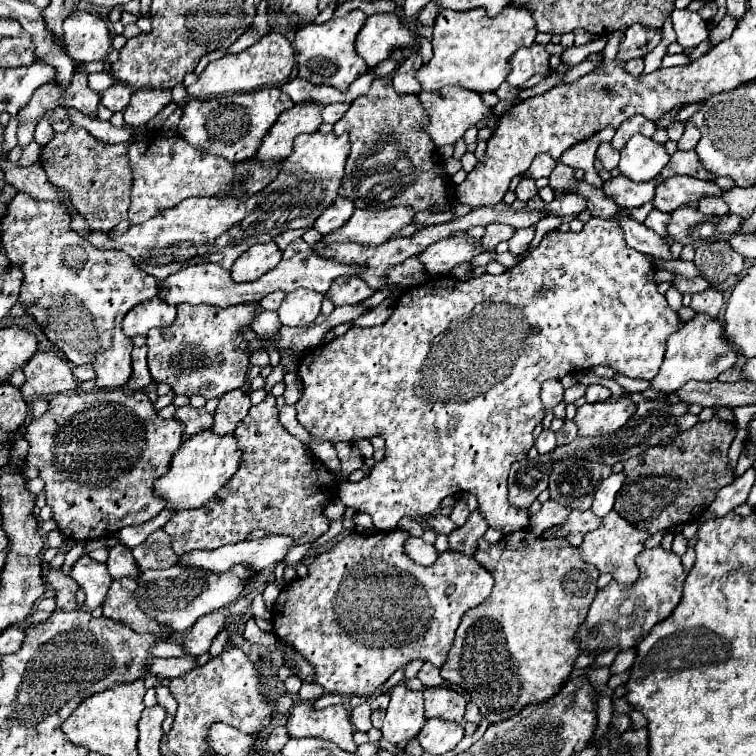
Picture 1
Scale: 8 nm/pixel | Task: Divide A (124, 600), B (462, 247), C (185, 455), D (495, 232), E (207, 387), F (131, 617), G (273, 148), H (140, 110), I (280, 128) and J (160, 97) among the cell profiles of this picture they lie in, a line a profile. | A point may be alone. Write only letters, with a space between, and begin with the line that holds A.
A F
B
C
D
E
G I
H J

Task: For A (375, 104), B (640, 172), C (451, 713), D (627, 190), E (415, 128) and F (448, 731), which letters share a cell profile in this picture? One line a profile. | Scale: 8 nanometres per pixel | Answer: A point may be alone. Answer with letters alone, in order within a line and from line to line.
A E
B
C
D
F

